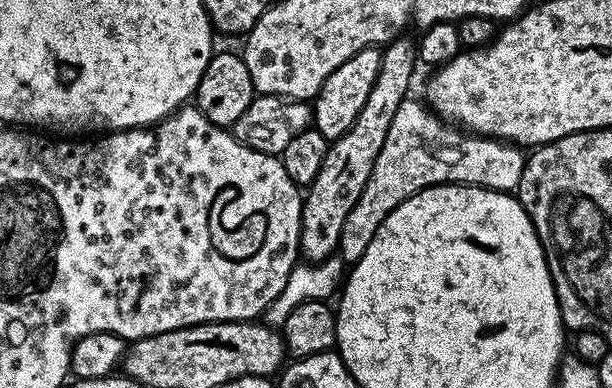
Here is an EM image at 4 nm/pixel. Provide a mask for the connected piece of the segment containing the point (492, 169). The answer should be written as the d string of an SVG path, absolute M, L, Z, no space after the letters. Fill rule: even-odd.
M408 98L397 106L381 154L377 154L377 162L373 162L373 174L369 174L369 182L365 182L365 190L361 190L361 198L357 198L357 206L349 210L349 218L345 218L345 226L341 226L337 255L344 265L359 261L361 254L365 254L365 246L373 242L377 226L381 226L405 198L434 184L476 184L479 188L508 194L518 189L525 163L522 147L489 136L468 134L439 119L422 99L419 100Z

